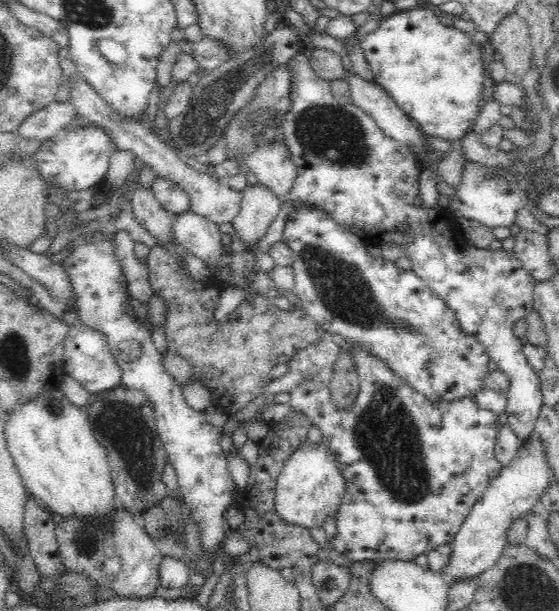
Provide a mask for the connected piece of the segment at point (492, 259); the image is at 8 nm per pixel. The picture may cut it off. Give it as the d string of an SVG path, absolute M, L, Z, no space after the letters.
M300 50L288 61L291 74L289 98L291 103L280 127L281 136L269 139L244 156L245 166L255 175L258 183L282 198L282 210L267 227L268 233L255 244L245 244L251 250L269 254L273 245L282 241L283 225L289 213L299 205L322 207L341 227L348 229L371 245L395 243L411 261L412 271L437 297L443 299L453 311L461 329L477 338L488 351L498 370L509 377L506 409L508 424L523 440L532 437L533 427L543 406L540 380L527 363L522 352L522 341L513 334L515 321L525 318L534 309L533 292L537 281L527 272L513 251L476 249L459 230L456 216L448 208L421 206L419 178L423 170L406 145L385 135L375 120L360 107L351 104L340 106L330 90L330 82L321 79L311 67L308 53Z

